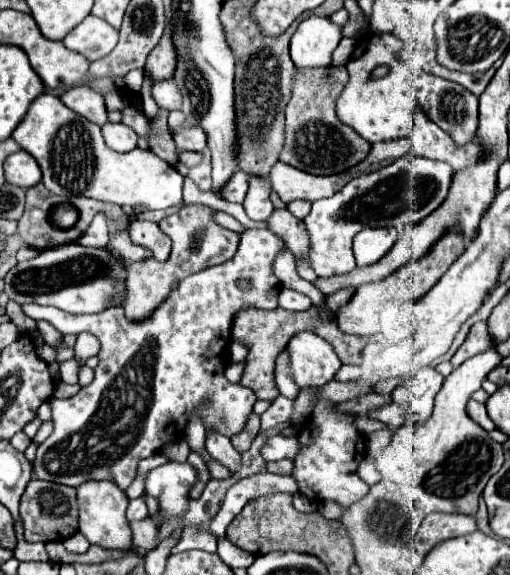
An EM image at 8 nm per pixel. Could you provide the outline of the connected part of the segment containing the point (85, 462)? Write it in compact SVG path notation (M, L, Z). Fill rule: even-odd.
M248 230L242 234L238 252L232 260L204 268L188 278L184 278L148 318L140 322L128 322L124 318L122 308L104 310L100 314L84 314L74 316L50 306L36 306L24 304L22 310L26 316L34 320L46 320L62 334L78 335L81 332L90 332L100 340L100 368L92 384L80 388L80 392L72 398L52 398L52 422L54 430L38 446L36 460L34 460L34 476L38 480L48 480L64 486L78 488L82 482L88 480L110 480L122 490L126 490L134 476L138 462L142 458L152 456L154 452L162 450L164 444L180 440L188 422L198 416L204 428L226 434L228 438L240 434L248 422L248 414L256 402L252 390L232 384L226 380L224 370L230 364L228 358L228 344L230 344L230 330L234 316L246 308L258 310L272 310L278 306L278 292L280 280L274 276L274 260L286 248L284 240L270 230ZM246 280L250 286L240 288L238 282ZM204 406L202 412L198 408Z

